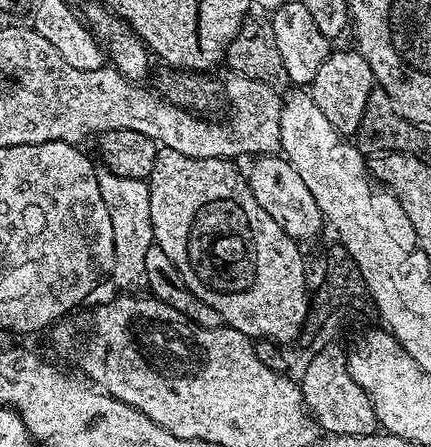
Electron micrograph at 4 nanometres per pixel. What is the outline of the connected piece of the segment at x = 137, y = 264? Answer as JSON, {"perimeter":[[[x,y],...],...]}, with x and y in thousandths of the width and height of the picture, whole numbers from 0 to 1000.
{"perimeter":[[[248,378],[225,380],[227,423],[237,430],[237,450],[255,468],[255,503],[265,503],[265,593],[258,631],[278,640],[288,655],[306,655],[327,642],[341,644],[339,557],[357,550],[353,506],[348,503],[348,432],[343,412],[329,400],[274,396]]]}

